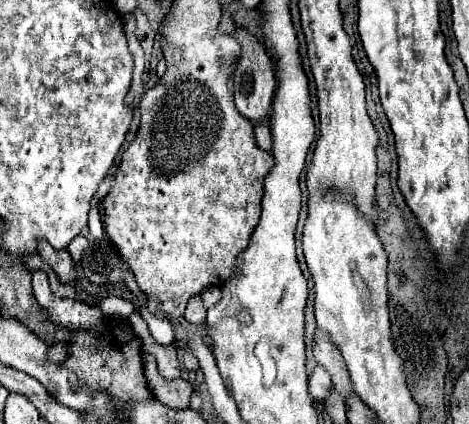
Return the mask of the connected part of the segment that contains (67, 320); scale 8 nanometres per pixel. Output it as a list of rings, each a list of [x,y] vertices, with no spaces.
[[[33,271],[33,293],[41,307],[45,307],[51,315],[51,321],[57,327],[81,327],[89,331],[103,329],[103,313],[97,305],[87,305],[77,299],[63,299],[55,297],[49,289],[49,279],[45,271]]]

